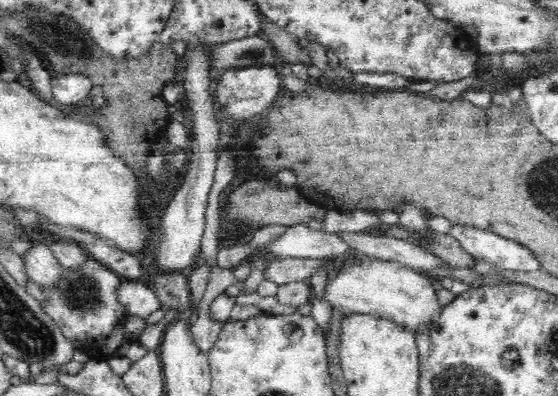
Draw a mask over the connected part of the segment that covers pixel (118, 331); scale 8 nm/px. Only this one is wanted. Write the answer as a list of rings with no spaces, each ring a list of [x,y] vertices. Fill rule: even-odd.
[[[90,257],[74,269],[63,268],[56,285],[40,287],[43,294],[40,305],[65,337],[73,340],[83,353],[93,354],[93,359],[106,361],[120,357],[129,359],[131,364],[137,363],[148,350],[141,344],[140,336],[132,336],[125,331],[131,313],[119,301],[119,290],[124,281],[127,279]]]

